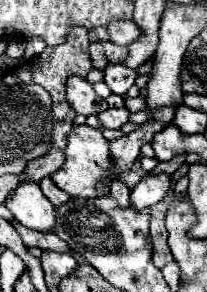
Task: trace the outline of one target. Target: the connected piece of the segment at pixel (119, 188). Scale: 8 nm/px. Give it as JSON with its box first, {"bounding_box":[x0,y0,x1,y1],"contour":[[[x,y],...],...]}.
{"bounding_box":[110,182,130,208],"contour":[[[114,182],[112,186],[110,186],[110,196],[118,202],[118,206],[120,208],[126,208],[126,206],[130,206],[130,190],[128,190],[128,186],[124,184],[124,182]]]}

